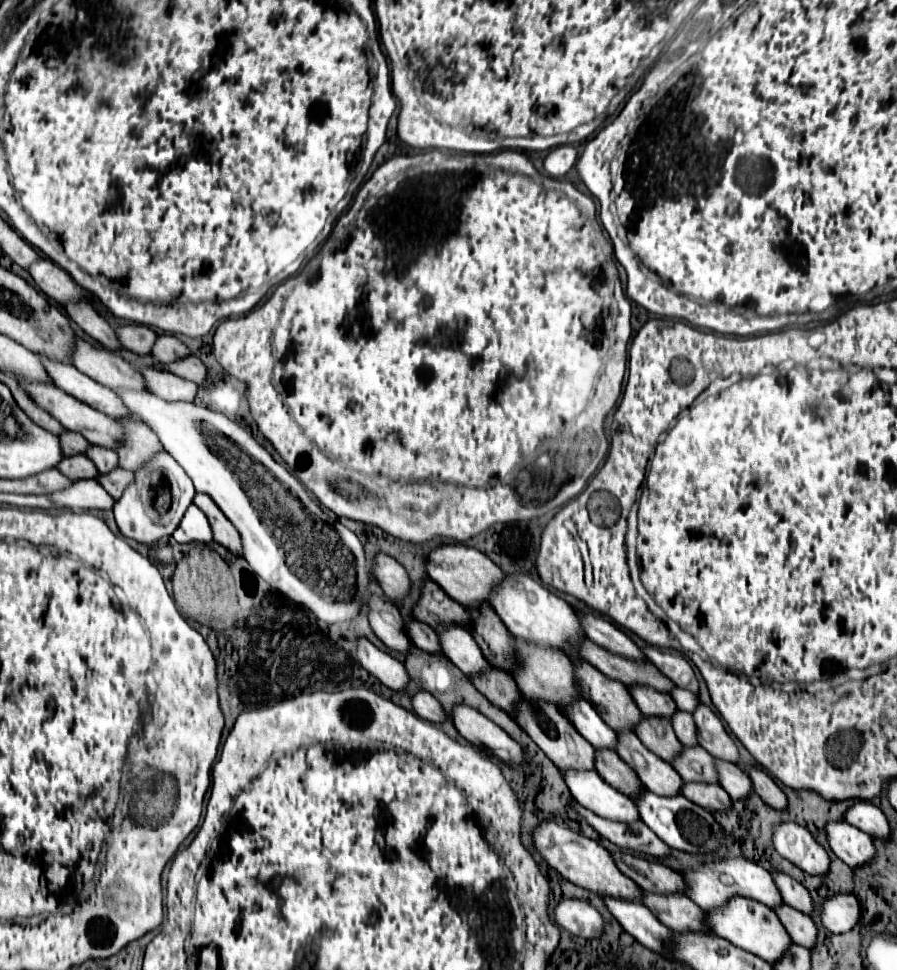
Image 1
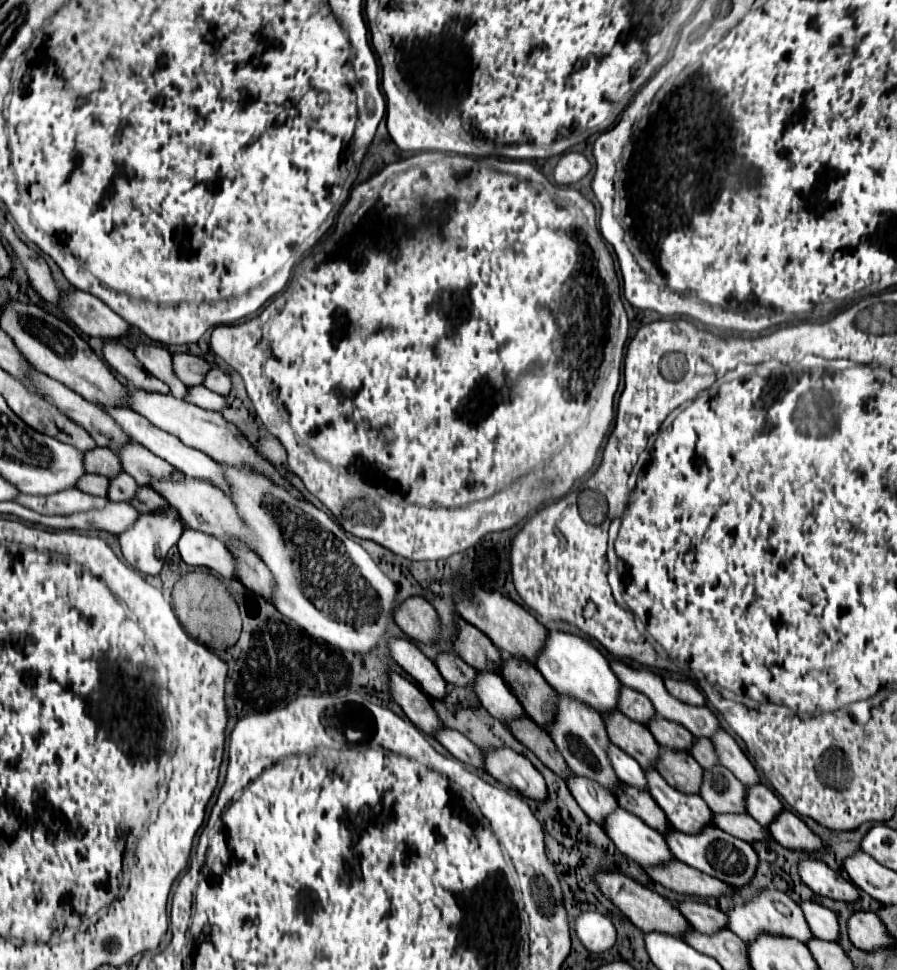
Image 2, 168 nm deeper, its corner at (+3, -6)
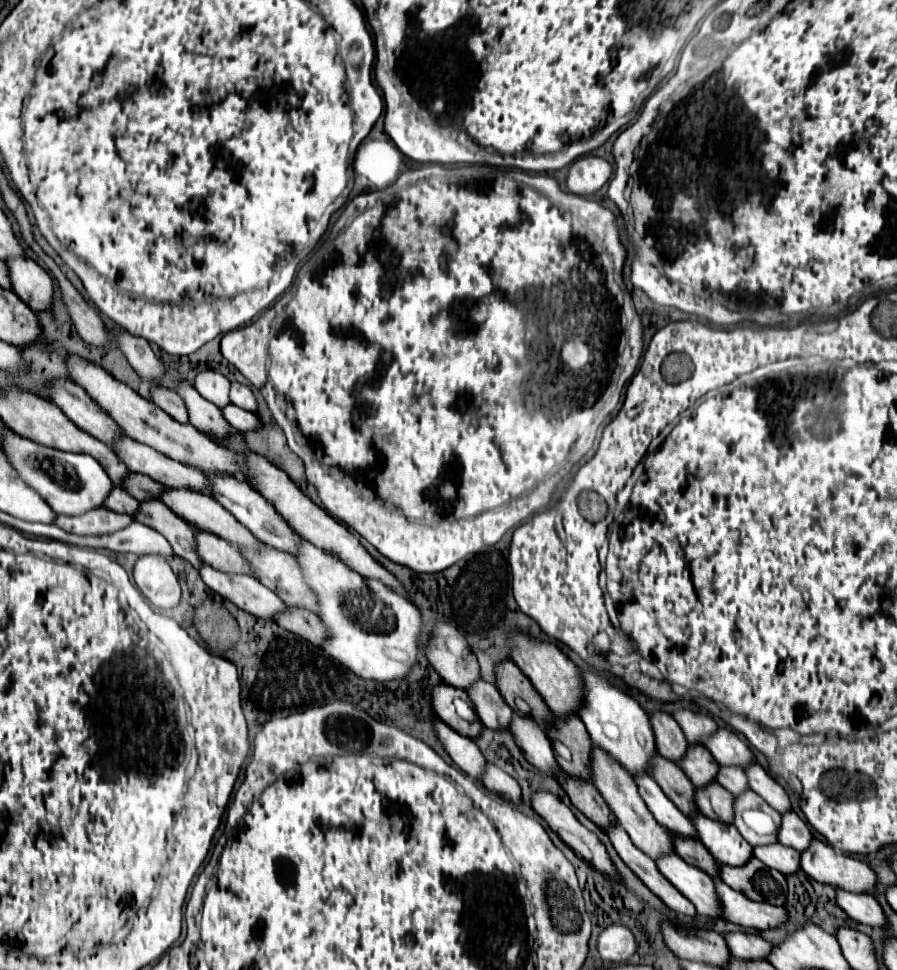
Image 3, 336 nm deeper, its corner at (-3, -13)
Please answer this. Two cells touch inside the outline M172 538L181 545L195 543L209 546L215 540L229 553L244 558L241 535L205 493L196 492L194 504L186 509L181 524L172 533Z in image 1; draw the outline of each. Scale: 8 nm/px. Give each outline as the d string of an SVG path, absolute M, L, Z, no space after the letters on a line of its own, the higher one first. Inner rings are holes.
M196 492L194 504L205 513L207 520L209 520L214 540L225 547L229 553L243 559L241 535L239 535L233 523L225 517L221 509L217 507L217 504L211 500L211 497L205 495L205 493Z
M195 504L186 509L181 524L172 533L172 538L185 545L185 543L195 543L200 545L211 545L214 541L213 530L207 517Z

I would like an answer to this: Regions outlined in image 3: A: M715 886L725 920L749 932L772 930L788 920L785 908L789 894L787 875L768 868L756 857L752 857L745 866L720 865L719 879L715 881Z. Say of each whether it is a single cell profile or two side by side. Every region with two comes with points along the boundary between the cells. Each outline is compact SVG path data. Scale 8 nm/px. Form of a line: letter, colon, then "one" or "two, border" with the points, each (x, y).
A: two, border (719, 879), (753, 901), (766, 901), (773, 905), (784, 907)

